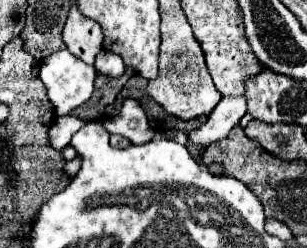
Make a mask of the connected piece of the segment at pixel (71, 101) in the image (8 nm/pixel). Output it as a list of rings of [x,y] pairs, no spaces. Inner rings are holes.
[[[68,51],[52,53],[40,67],[40,79],[48,89],[54,115],[68,115],[76,105],[90,99],[96,69]]]

